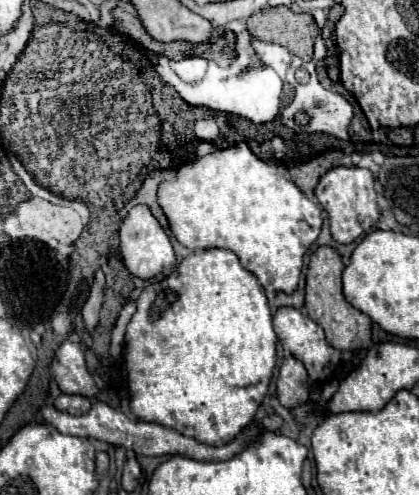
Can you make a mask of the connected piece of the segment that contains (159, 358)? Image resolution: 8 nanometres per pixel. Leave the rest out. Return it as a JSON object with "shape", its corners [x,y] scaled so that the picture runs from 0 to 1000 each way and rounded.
{"shape":[[[544,503],[468,507],[439,519],[396,564],[358,572],[325,608],[325,632],[301,661],[296,717],[310,830],[339,851],[411,863],[482,895],[535,899],[606,846],[659,741],[659,693],[644,620],[616,564],[578,543]]]}

